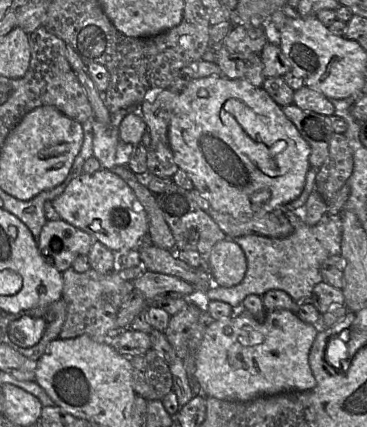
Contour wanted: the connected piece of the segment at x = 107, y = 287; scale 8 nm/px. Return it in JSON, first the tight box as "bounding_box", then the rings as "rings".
{"bounding_box":[59,268,133,341],"rings":[[[69,268],[62,272],[62,298],[66,303],[67,315],[59,339],[89,335],[96,341],[107,341],[124,329],[117,328],[117,314],[125,299],[133,292],[133,282],[122,279],[117,271],[100,274],[93,269],[83,273]]]}

